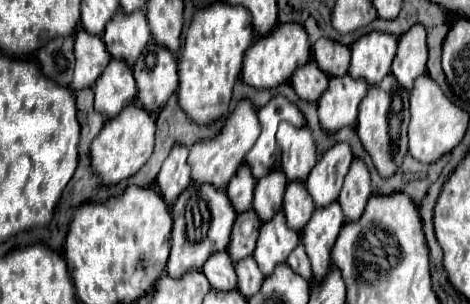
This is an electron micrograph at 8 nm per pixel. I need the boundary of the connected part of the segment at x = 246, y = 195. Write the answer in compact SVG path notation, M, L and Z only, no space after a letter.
M242 165L236 175L226 185L226 195L234 207L236 213L242 213L246 209L252 209L252 197L254 197L254 177L250 173L248 165Z

